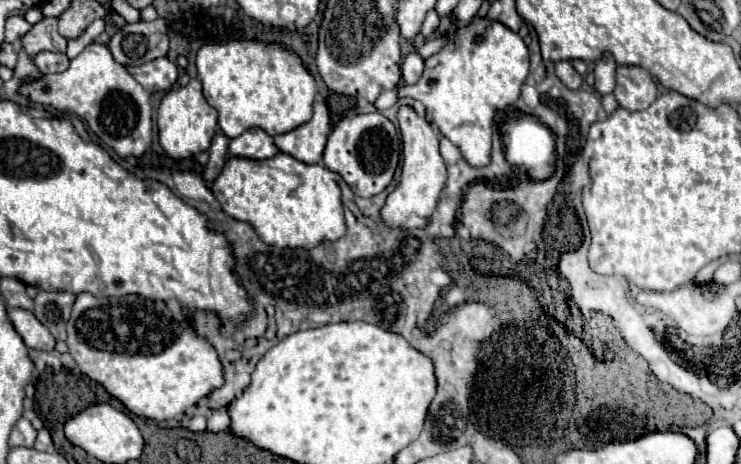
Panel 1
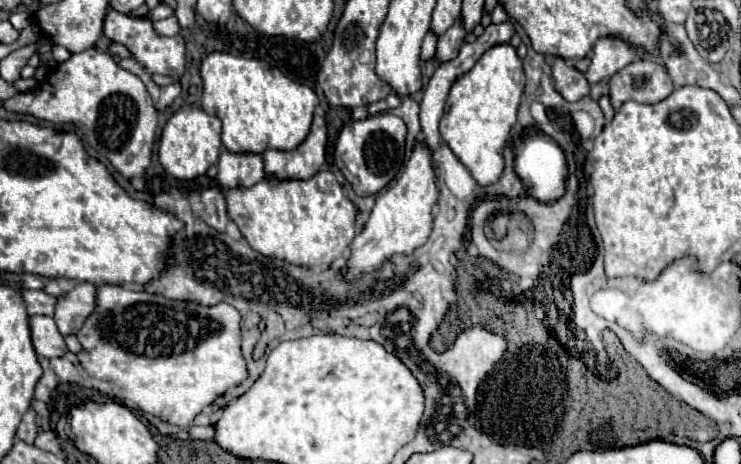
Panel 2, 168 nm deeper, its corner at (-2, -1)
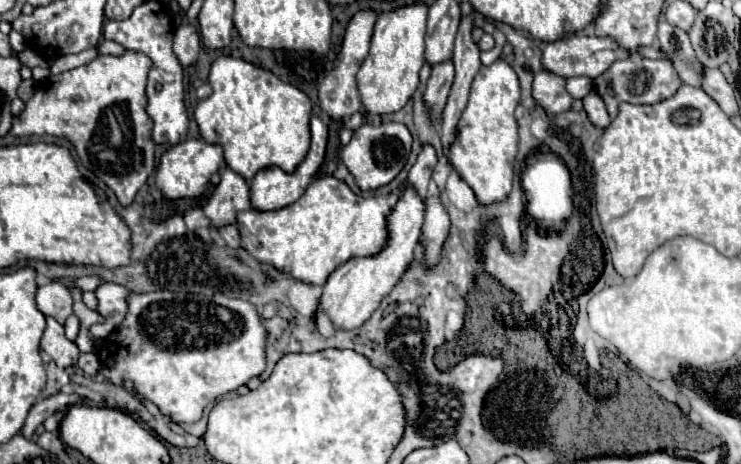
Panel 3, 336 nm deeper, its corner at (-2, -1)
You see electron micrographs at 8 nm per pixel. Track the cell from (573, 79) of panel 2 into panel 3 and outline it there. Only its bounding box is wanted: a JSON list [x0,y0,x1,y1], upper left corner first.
[532,70,574,114]

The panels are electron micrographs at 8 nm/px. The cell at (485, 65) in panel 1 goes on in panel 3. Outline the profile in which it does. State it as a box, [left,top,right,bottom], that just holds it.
[450,58,520,204]

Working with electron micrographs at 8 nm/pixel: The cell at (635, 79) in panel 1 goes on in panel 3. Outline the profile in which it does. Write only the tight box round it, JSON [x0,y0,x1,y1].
[594,56,682,120]

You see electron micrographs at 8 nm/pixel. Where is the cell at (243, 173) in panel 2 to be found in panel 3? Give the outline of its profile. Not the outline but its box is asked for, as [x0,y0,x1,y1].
[204,168,250,228]

